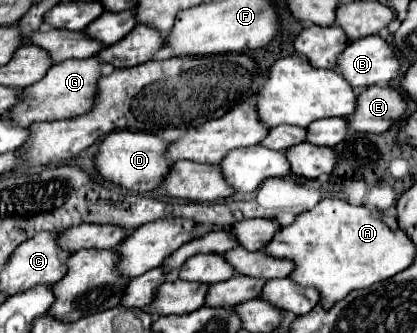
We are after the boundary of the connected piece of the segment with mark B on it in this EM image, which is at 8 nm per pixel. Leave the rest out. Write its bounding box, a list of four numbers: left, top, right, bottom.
[336,36,398,88]

